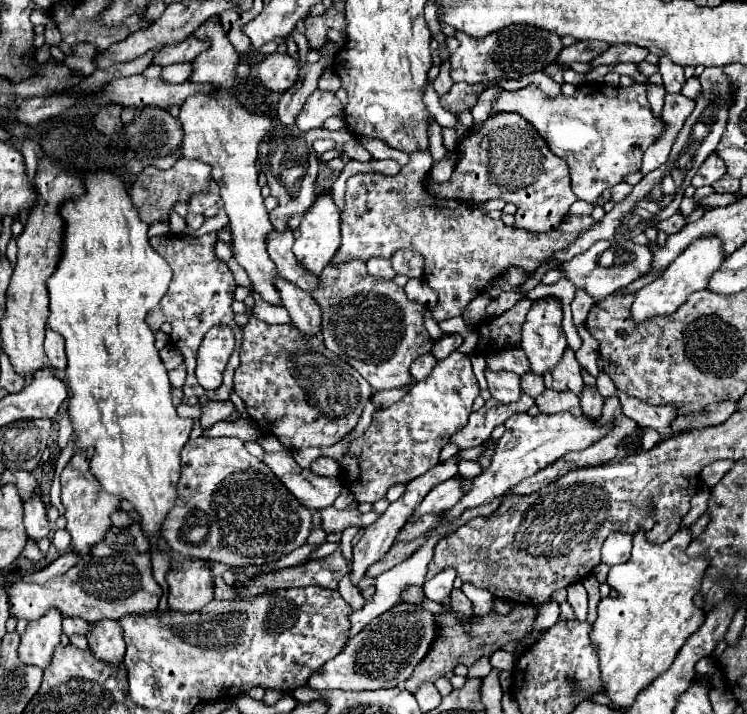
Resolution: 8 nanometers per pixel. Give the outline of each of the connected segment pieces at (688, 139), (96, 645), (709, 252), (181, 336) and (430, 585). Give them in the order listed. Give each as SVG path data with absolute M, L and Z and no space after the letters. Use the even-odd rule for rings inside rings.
M707 67L699 75L699 81L701 81L701 87L703 87L703 95L697 99L697 105L695 105L691 117L685 121L683 129L679 131L667 163L663 163L659 169L655 169L649 175L645 175L641 179L641 183L637 183L633 187L633 191L623 201L619 201L609 213L605 213L605 217L601 221L597 221L591 229L583 231L567 249L561 249L559 253L553 253L553 257L549 261L565 263L571 257L587 251L593 243L597 243L601 239L607 239L607 241L633 239L635 235L643 233L647 227L655 227L659 221L669 219L671 215L675 215L679 211L679 203L683 199L683 193L691 185L691 179L695 177L697 169L701 167L701 163L719 145L721 133L725 131L727 109L731 105L729 81L725 81L725 73L721 73L721 69Z
M99 619L89 625L93 631L87 635L87 641L95 657L105 663L121 663L125 655L125 641L119 621Z
M717 235L711 237L701 237L695 239L663 273L663 277L659 277L657 281L653 281L651 285L645 285L639 293L637 299L631 307L631 315L635 323L641 323L649 317L655 315L671 315L673 311L677 311L679 305L685 303L685 299L689 297L689 293L693 291L701 291L707 289L707 283L711 279L711 275L721 267L721 263L725 261L725 253L723 253L723 241Z
M209 233L209 235L201 235L201 237L185 237L185 235L161 235L161 237L151 237L151 245L155 251L159 251L163 255L163 259L171 265L173 269L173 281L169 291L165 293L165 297L161 299L161 303L149 311L147 315L147 323L153 331L159 331L161 323L169 321L173 331L171 331L171 341L173 345L183 353L183 361L187 365L187 381L183 385L183 393L185 397L209 397L209 399L217 399L223 401L229 397L231 389L233 389L233 380L235 369L239 365L239 351L242 343L242 328L233 321L233 311L231 311L231 303L233 303L233 295L231 295L231 287L235 285L233 281L233 273L229 271L229 267L219 261L213 253L217 243L217 235ZM215 325L227 325L231 327L235 336L236 345L228 364L224 370L223 383L219 389L215 391L205 391L197 377L195 377L195 355L197 349L205 337L205 333L215 327Z
M453 567L443 569L441 573L437 573L437 577L429 579L429 581L423 585L425 597L429 597L431 601L441 603L441 599L449 597L449 593L451 593L451 589L453 589L455 577L457 577L457 571L455 571Z

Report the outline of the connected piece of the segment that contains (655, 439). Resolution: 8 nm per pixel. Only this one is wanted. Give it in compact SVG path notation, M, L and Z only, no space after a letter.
M645 427L645 441L641 443L641 449L643 449L643 451L649 451L649 449L653 449L653 447L659 445L659 443L661 443L661 435L659 435L657 431Z

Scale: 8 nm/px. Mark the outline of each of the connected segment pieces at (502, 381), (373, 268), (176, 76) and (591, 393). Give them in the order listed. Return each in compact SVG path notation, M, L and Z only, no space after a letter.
M485 369L485 377L489 383L489 393L495 401L511 403L511 401L517 401L517 397L521 395L521 385L519 385L521 377L519 375L509 373L509 371Z
M371 257L367 261L367 271L369 271L369 275L383 277L383 279L393 279L397 275L393 271L393 267L391 267L391 261L389 259L383 259L383 257Z
M173 63L169 67L163 69L161 79L169 81L169 83L181 83L181 81L189 81L191 79L191 63Z
M585 385L583 391L581 391L581 395L579 395L579 399L581 399L581 409L583 409L583 413L585 413L587 417L599 417L599 415L601 415L603 397L599 395L597 387Z

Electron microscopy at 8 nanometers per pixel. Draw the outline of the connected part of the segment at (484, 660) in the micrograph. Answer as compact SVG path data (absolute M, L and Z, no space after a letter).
M481 657L477 663L473 663L469 667L469 673L467 673L467 679L471 677L479 677L479 679L485 679L487 675L491 673L491 665L489 665L489 657Z

